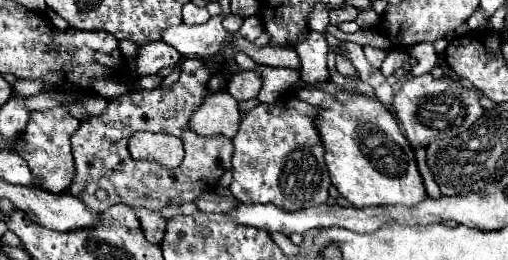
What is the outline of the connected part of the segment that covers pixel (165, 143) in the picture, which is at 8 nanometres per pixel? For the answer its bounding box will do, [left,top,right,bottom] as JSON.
[129,132,184,168]

